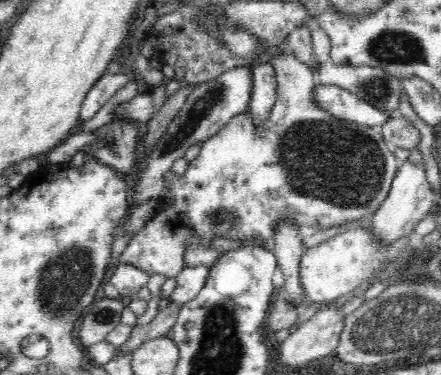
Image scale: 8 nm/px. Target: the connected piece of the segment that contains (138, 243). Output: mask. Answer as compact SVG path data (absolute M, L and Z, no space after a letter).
M285 46L268 62L273 65L278 82L277 102L268 119L257 129L249 113L237 114L215 136L202 142L198 156L188 162L181 176L166 172L164 188L169 188L173 195L173 204L158 205L150 221L132 236L118 258L120 263L131 264L150 275L176 278L185 268L183 254L191 236L202 238L205 248L215 238L267 240L274 238L281 220L292 220L306 234L361 220L374 214L386 201L399 165L382 136L381 127L347 124L319 107L313 100L317 85L313 70Z

